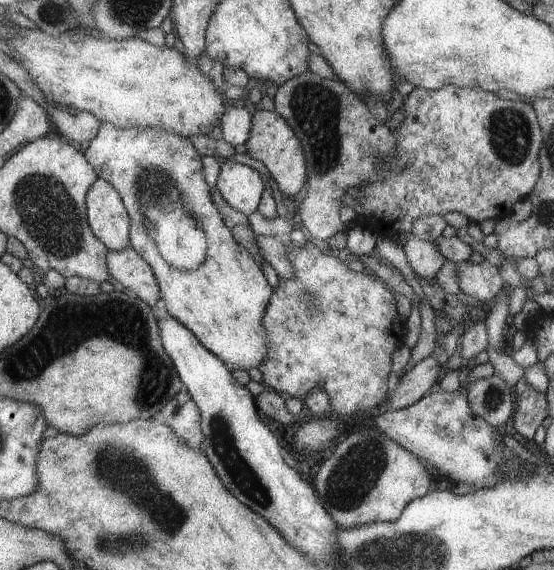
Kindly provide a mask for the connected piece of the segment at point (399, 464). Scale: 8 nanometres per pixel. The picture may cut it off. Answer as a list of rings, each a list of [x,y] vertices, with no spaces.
[[[359,429],[357,433],[349,433],[343,441],[335,445],[333,453],[321,463],[313,479],[313,487],[317,487],[317,495],[321,495],[320,503],[336,521],[336,525],[351,530],[373,522],[395,522],[411,499],[423,497],[428,493],[434,479],[434,474],[429,467],[408,449],[402,448],[396,440],[371,429]]]

